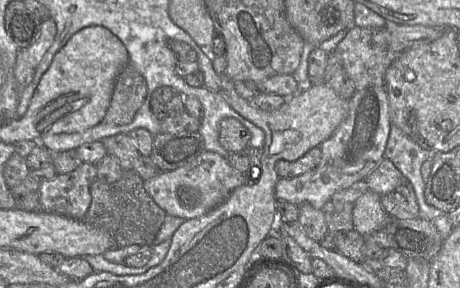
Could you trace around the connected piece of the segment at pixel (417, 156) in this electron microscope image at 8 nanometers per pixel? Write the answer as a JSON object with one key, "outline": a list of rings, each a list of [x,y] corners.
{"outline":[[[391,124],[389,138],[385,148],[385,158],[389,159],[402,173],[415,192],[419,206],[419,218],[432,221],[438,211],[429,205],[424,196],[425,180],[421,175],[422,164],[433,153],[419,146],[401,129]]]}

